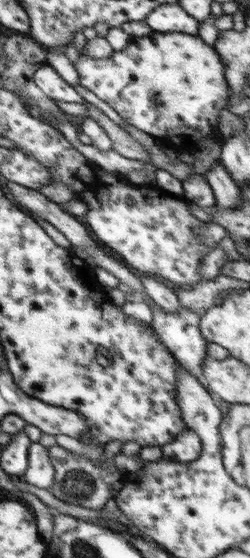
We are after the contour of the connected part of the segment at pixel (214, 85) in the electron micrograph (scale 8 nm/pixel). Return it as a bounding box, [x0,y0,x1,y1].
[75,32,231,151]

